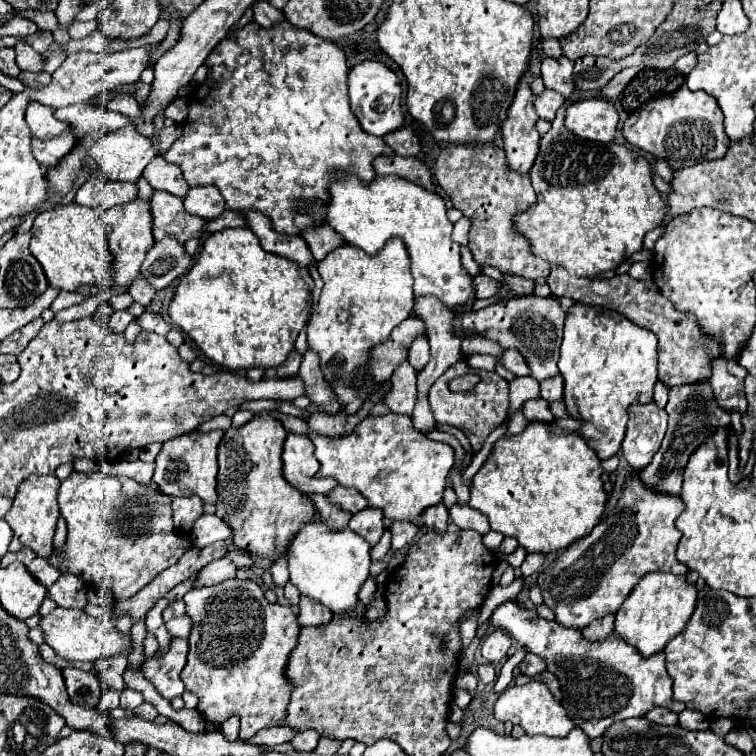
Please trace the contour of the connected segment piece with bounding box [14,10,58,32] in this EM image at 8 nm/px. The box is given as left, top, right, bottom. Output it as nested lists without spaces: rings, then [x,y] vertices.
[[[14,10],[14,12],[21,17],[33,21],[39,27],[40,31],[53,32],[58,27],[58,21],[53,12],[40,12],[37,10],[25,10],[22,12]]]

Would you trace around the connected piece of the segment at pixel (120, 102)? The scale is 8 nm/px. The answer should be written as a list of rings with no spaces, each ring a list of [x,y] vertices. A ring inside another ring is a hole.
[[[115,95],[111,105],[109,105],[109,109],[125,113],[127,117],[133,117],[133,121],[137,121],[137,113],[141,113],[137,101],[133,97],[127,97],[127,95]]]

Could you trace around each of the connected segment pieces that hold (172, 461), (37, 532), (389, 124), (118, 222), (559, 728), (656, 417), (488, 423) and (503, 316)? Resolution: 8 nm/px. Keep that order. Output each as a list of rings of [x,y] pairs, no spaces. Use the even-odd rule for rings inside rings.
[[[209,431],[209,433],[185,433],[163,443],[161,453],[155,459],[155,475],[153,483],[157,489],[171,497],[191,497],[199,495],[205,503],[217,501],[217,445],[223,437],[223,431]]]
[[[29,475],[27,479],[21,481],[13,505],[9,513],[3,517],[13,529],[13,541],[9,543],[9,551],[15,553],[21,551],[23,547],[29,547],[37,557],[49,557],[49,553],[53,553],[53,535],[59,517],[57,505],[59,483],[61,481],[55,475]]]
[[[363,61],[355,65],[349,73],[349,97],[351,109],[365,133],[383,137],[387,133],[393,133],[397,127],[403,127],[405,117],[401,111],[401,83],[387,65],[379,61]]]
[[[135,197],[131,203],[105,209],[103,219],[113,229],[109,237],[111,251],[115,253],[115,287],[129,287],[133,279],[139,275],[139,267],[145,259],[149,247],[153,247],[153,225],[151,225],[151,209],[149,201]]]
[[[529,681],[525,685],[507,687],[493,705],[493,715],[499,721],[511,721],[513,725],[521,725],[527,735],[547,735],[547,737],[567,737],[575,727],[567,717],[565,709],[553,699],[549,687],[541,681]]]
[[[649,403],[633,405],[629,417],[627,435],[623,439],[623,457],[635,471],[641,471],[661,447],[667,429],[667,413],[655,403]]]
[[[463,359],[457,361],[455,365],[451,365],[435,383],[433,387],[429,389],[429,407],[433,409],[433,417],[437,423],[447,423],[447,425],[453,425],[457,429],[461,429],[469,443],[471,443],[471,449],[473,453],[477,453],[487,435],[499,427],[505,419],[507,419],[507,411],[509,411],[509,383],[499,377],[495,371],[481,371],[481,369],[471,369]],[[465,373],[477,373],[481,377],[481,381],[471,389],[471,391],[465,391],[465,393],[451,393],[447,383],[453,379],[453,377],[459,377],[459,375],[465,375]]]
[[[525,295],[519,299],[509,299],[503,303],[493,303],[481,311],[467,311],[463,315],[455,315],[455,329],[461,337],[483,335],[487,339],[497,341],[501,347],[515,347],[527,361],[531,369],[531,377],[537,381],[555,377],[559,373],[559,347],[563,333],[565,313],[555,297],[537,297]]]

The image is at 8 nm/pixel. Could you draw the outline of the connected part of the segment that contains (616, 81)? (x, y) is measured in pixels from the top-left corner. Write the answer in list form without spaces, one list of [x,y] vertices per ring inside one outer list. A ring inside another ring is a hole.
[[[629,67],[629,69],[623,69],[621,73],[617,73],[617,77],[613,77],[605,87],[603,87],[603,97],[607,97],[607,99],[611,99],[611,97],[617,97],[625,87],[627,87],[627,83],[641,71],[643,67]]]

